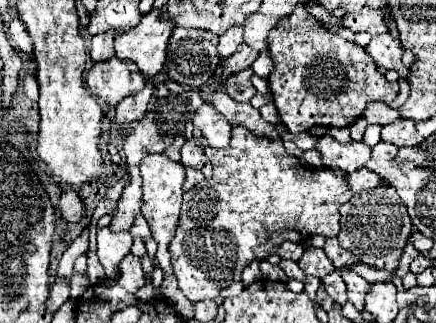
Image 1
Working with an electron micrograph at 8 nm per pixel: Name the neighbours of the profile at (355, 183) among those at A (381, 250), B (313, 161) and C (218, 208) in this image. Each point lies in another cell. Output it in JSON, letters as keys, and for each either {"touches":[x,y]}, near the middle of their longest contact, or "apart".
{"A":{"touches":[367,190]},"B":"apart","C":{"touches":[348,186]}}

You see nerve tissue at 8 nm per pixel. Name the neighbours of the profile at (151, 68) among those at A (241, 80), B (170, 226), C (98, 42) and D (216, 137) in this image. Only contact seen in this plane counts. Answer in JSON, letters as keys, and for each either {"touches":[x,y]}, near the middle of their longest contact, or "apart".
{"A":"apart","B":"apart","C":{"touches":[114,44]},"D":"apart"}

